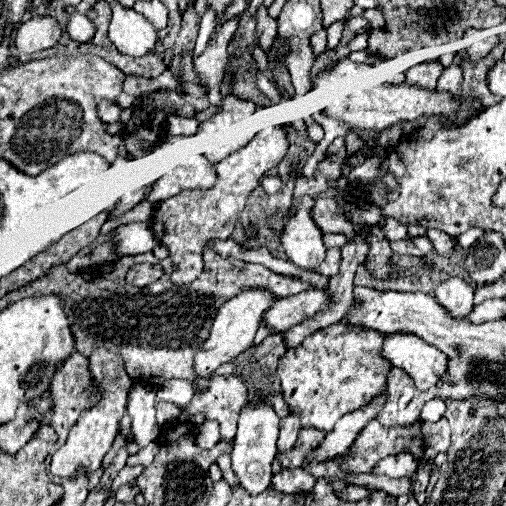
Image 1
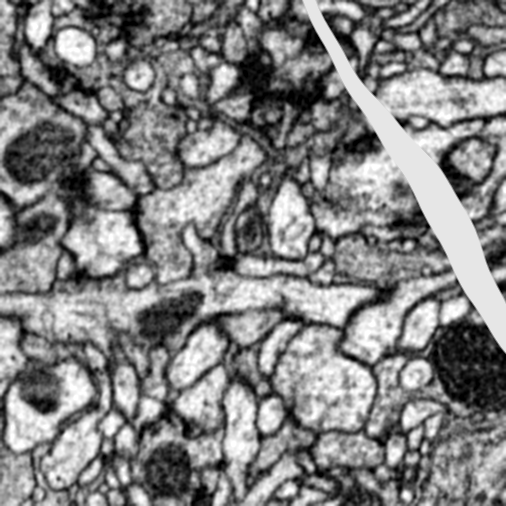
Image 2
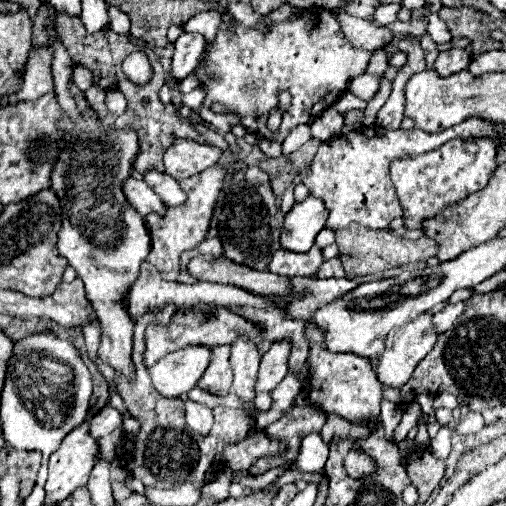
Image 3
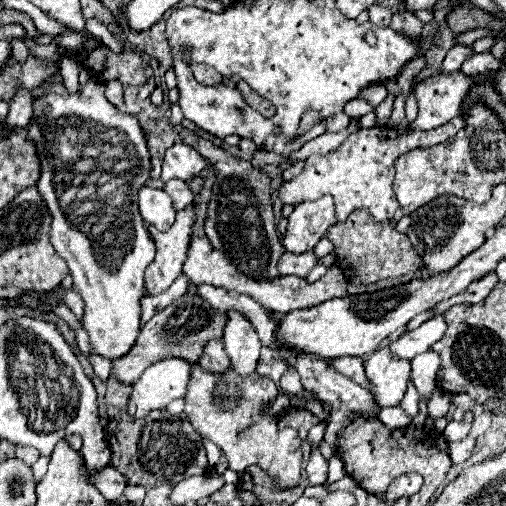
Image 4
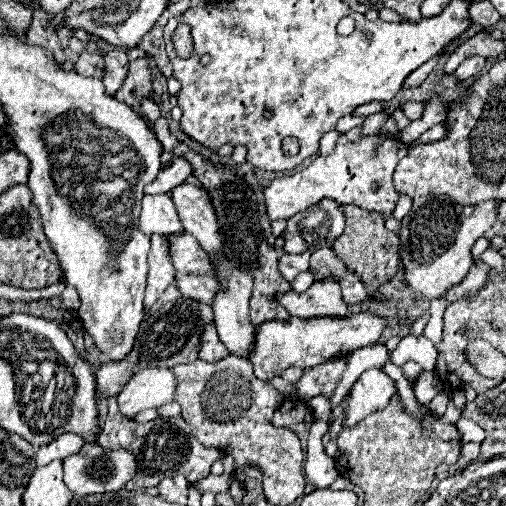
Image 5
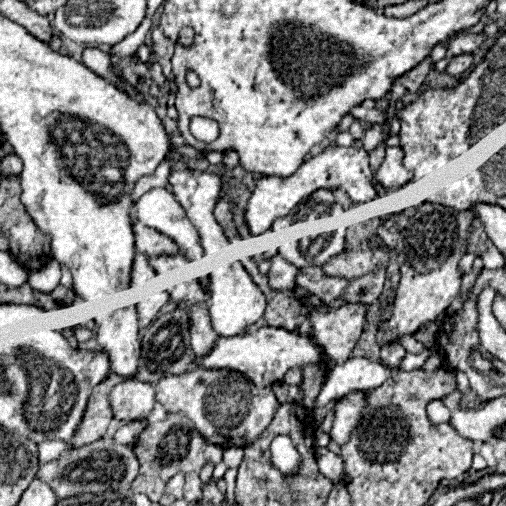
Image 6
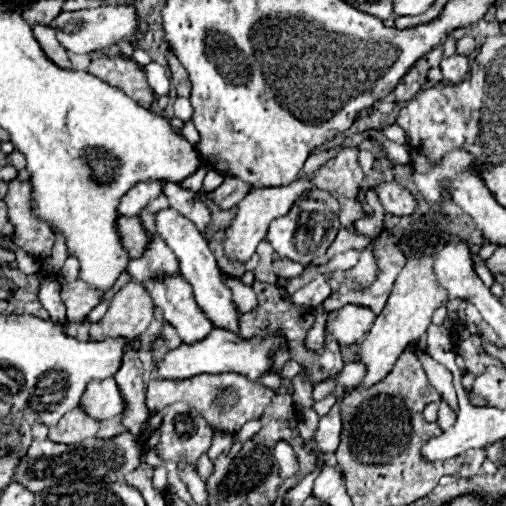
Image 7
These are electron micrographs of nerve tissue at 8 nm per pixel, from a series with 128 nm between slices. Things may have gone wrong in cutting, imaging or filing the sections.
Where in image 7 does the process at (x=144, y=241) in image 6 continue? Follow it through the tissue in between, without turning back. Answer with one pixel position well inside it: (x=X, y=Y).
(x=135, y=238)

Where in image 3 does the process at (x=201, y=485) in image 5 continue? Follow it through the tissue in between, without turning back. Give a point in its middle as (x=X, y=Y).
(x=186, y=496)

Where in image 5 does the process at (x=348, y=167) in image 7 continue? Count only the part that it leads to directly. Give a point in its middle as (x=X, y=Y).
(x=367, y=247)

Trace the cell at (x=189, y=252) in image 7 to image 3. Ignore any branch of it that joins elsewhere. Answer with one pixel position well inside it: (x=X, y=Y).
(x=142, y=200)

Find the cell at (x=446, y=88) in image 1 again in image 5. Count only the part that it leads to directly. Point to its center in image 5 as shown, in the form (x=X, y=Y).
(x=482, y=44)

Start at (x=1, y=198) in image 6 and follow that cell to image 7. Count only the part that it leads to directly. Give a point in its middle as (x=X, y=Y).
(x=36, y=238)

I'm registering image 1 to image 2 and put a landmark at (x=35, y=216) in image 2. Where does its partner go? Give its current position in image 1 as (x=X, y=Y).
(x=36, y=195)

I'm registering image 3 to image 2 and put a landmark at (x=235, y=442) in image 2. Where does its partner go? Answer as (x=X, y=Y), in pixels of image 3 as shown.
(x=246, y=435)

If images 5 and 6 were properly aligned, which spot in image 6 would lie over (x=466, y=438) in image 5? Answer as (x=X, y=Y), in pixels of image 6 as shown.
(x=470, y=446)

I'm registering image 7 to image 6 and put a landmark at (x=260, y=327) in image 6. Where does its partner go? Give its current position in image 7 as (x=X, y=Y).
(x=257, y=321)

